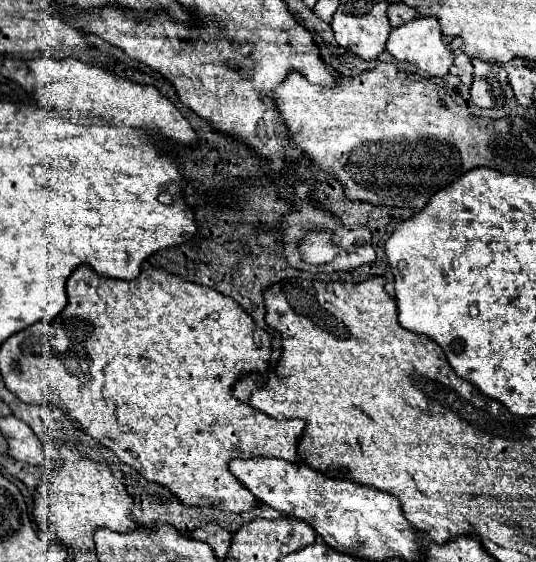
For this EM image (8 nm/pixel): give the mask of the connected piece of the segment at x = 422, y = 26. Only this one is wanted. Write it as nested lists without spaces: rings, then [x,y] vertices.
[[[418,16],[416,20],[412,20],[408,24],[392,28],[388,42],[386,42],[386,52],[400,62],[406,60],[410,64],[416,64],[420,70],[424,70],[430,76],[446,76],[454,62],[454,54],[452,54],[448,42],[442,38],[436,18],[432,18],[432,16],[426,16],[426,18]]]

